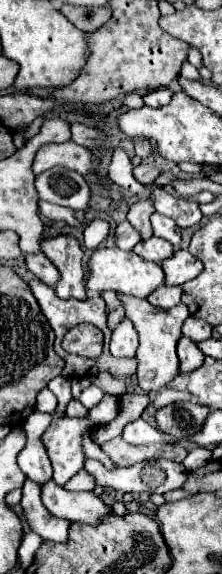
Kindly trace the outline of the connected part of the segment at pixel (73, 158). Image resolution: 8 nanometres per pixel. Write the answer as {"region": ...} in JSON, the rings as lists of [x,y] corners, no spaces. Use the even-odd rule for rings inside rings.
{"region":[[[74,141],[68,143],[60,143],[60,145],[44,145],[38,149],[36,159],[34,159],[34,173],[42,173],[46,169],[52,169],[56,165],[74,169],[82,175],[92,173],[94,171],[94,159],[92,153],[86,147],[76,145]]]}

